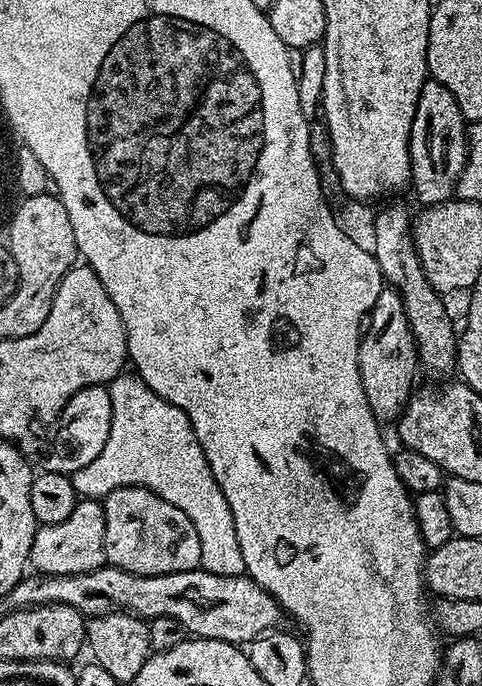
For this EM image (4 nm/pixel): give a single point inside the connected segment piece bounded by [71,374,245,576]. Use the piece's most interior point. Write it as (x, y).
(151, 443)

